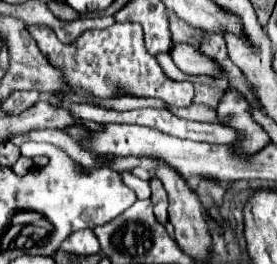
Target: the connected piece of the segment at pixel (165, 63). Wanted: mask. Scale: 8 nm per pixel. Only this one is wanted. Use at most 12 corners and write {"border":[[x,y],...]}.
{"border":[[161,53],[155,59],[159,61],[173,81],[191,81],[185,73],[173,65],[169,53]]}

